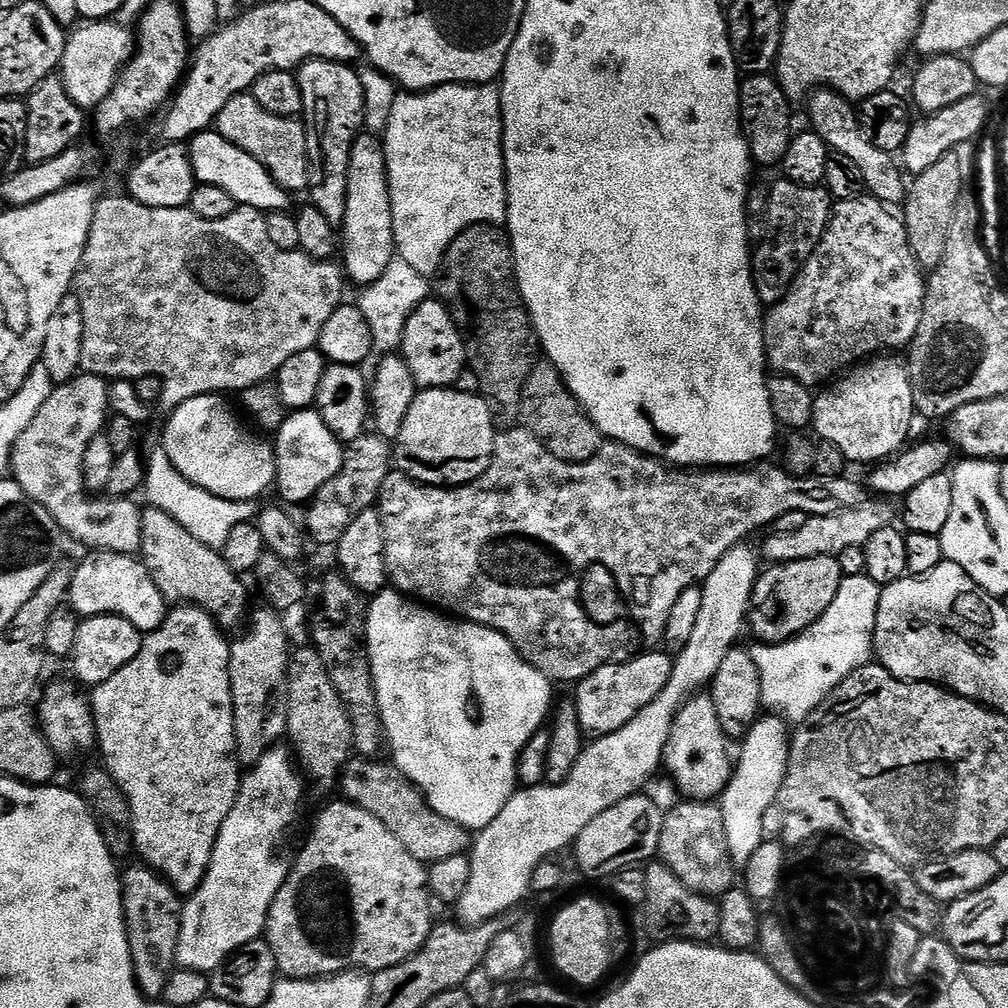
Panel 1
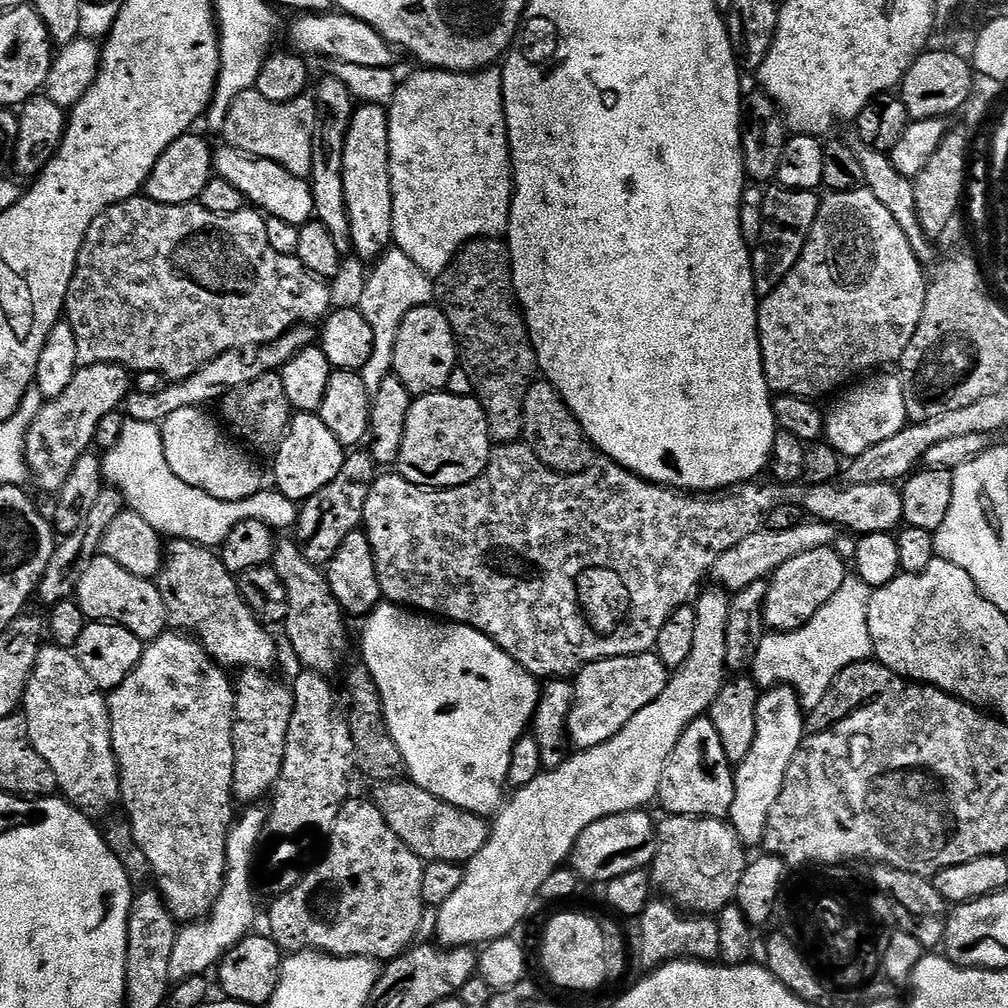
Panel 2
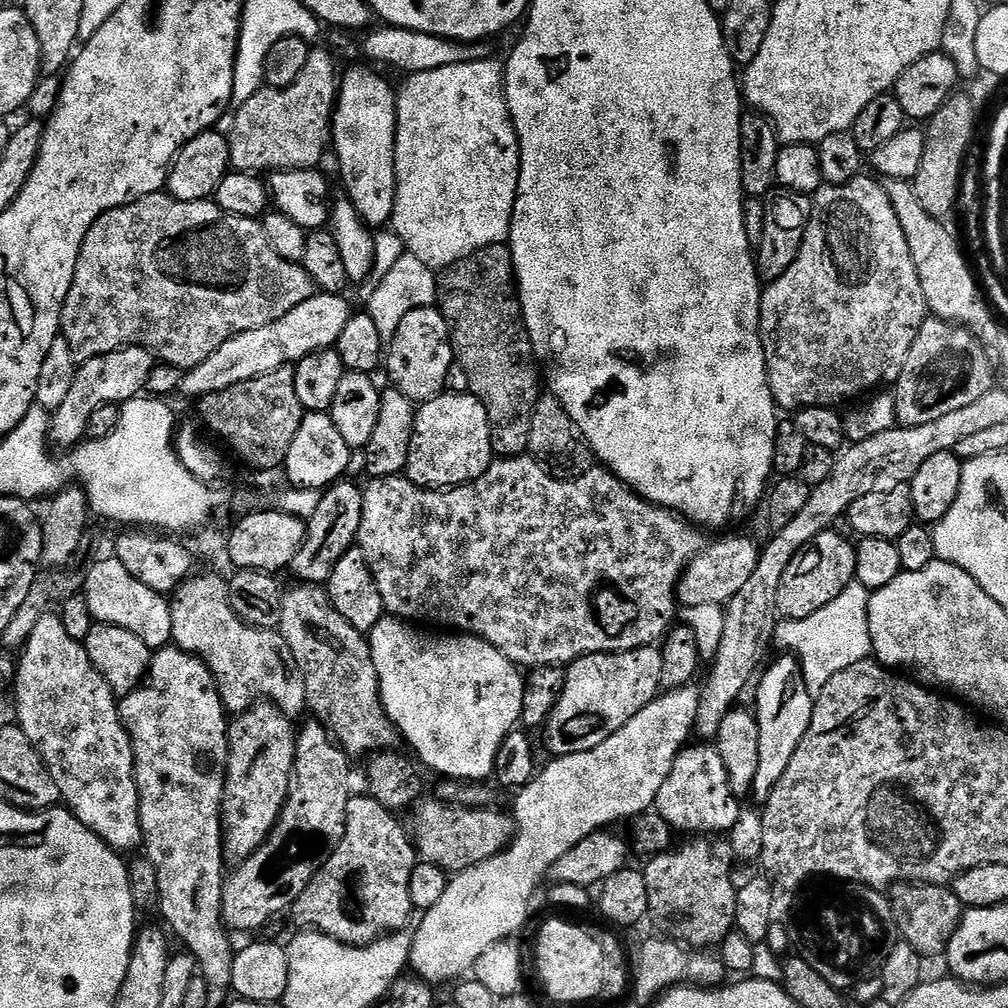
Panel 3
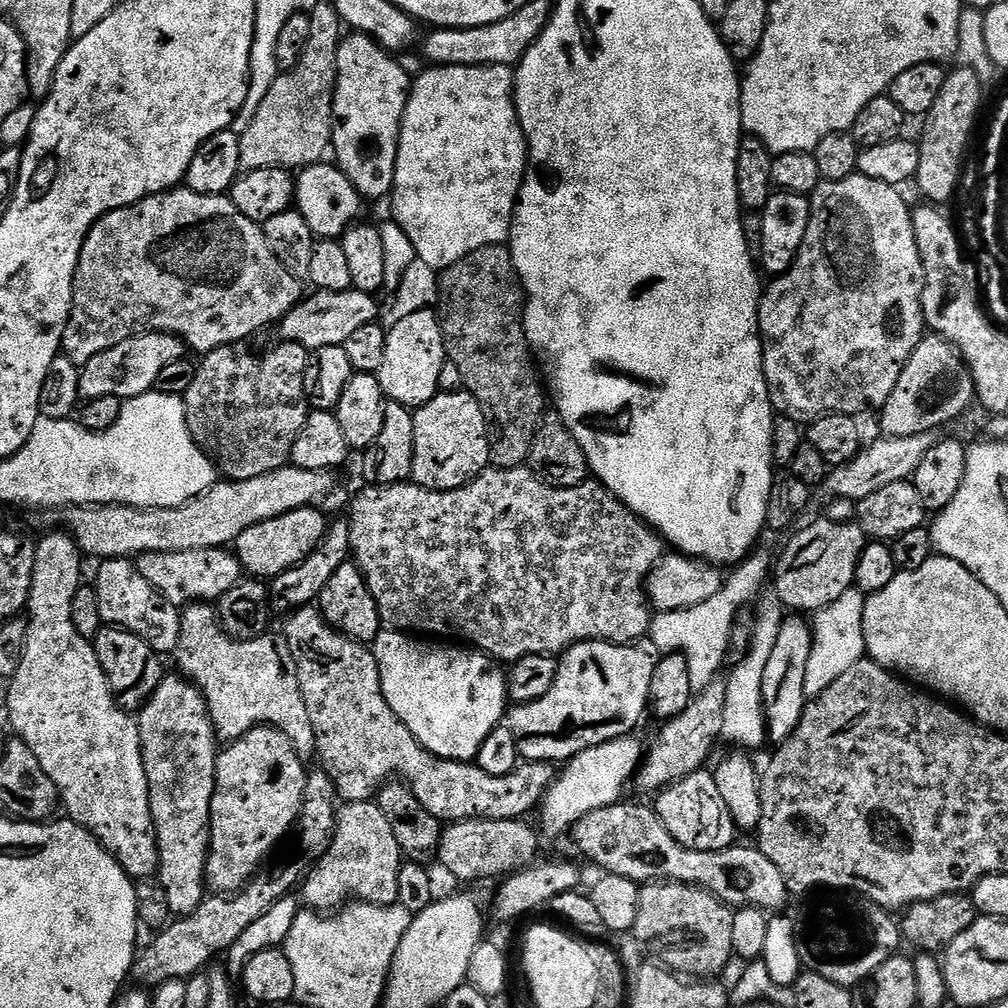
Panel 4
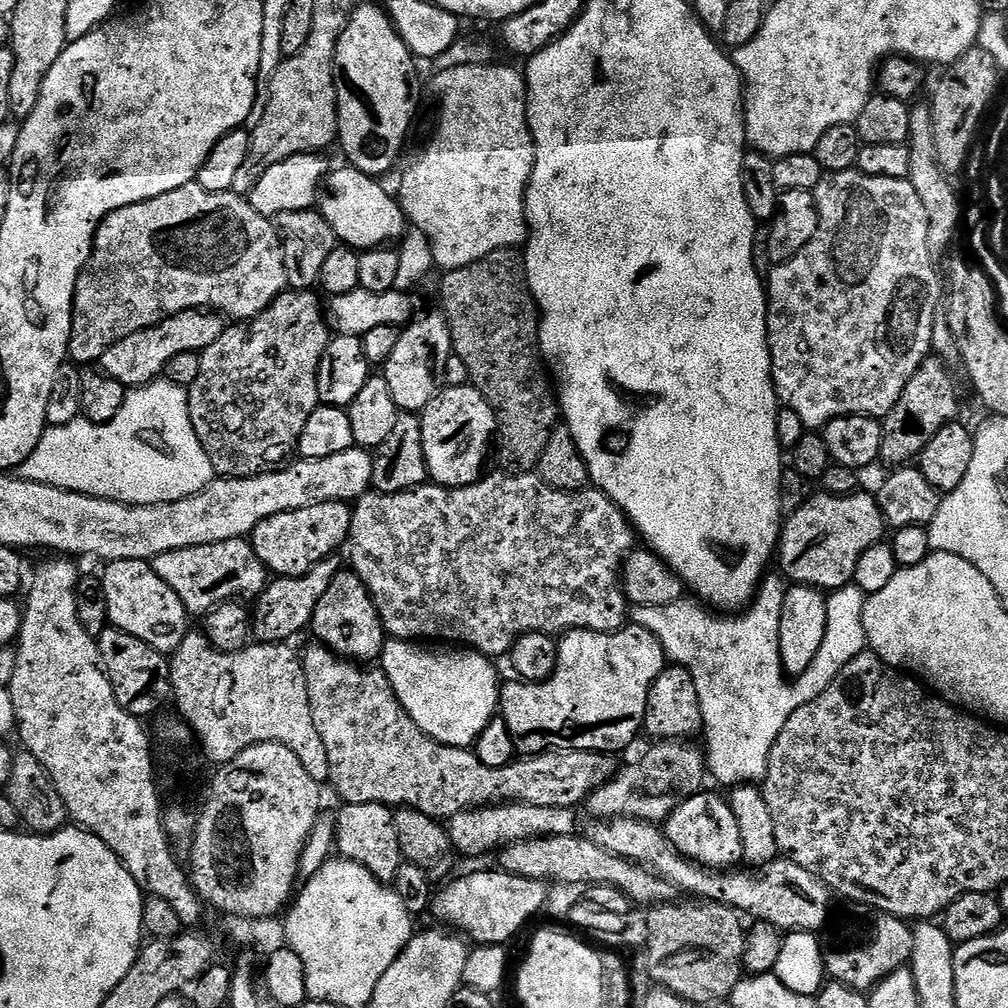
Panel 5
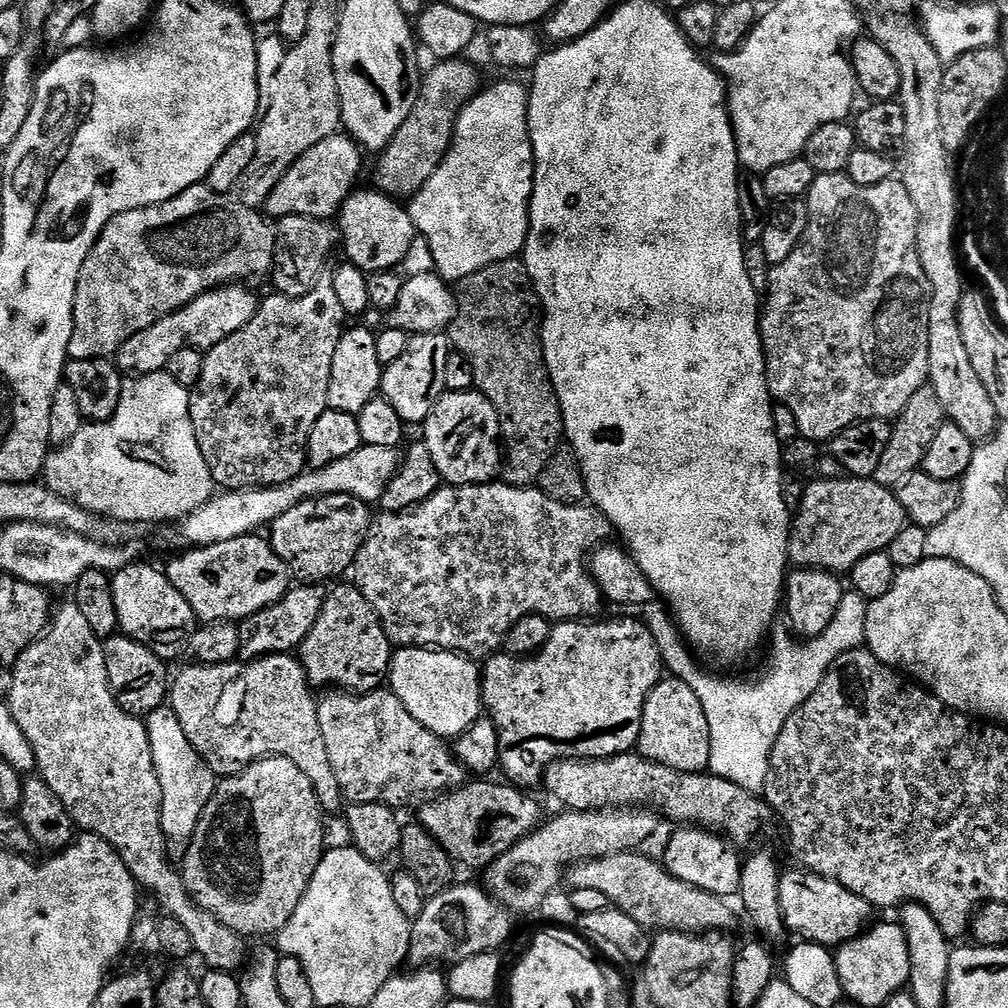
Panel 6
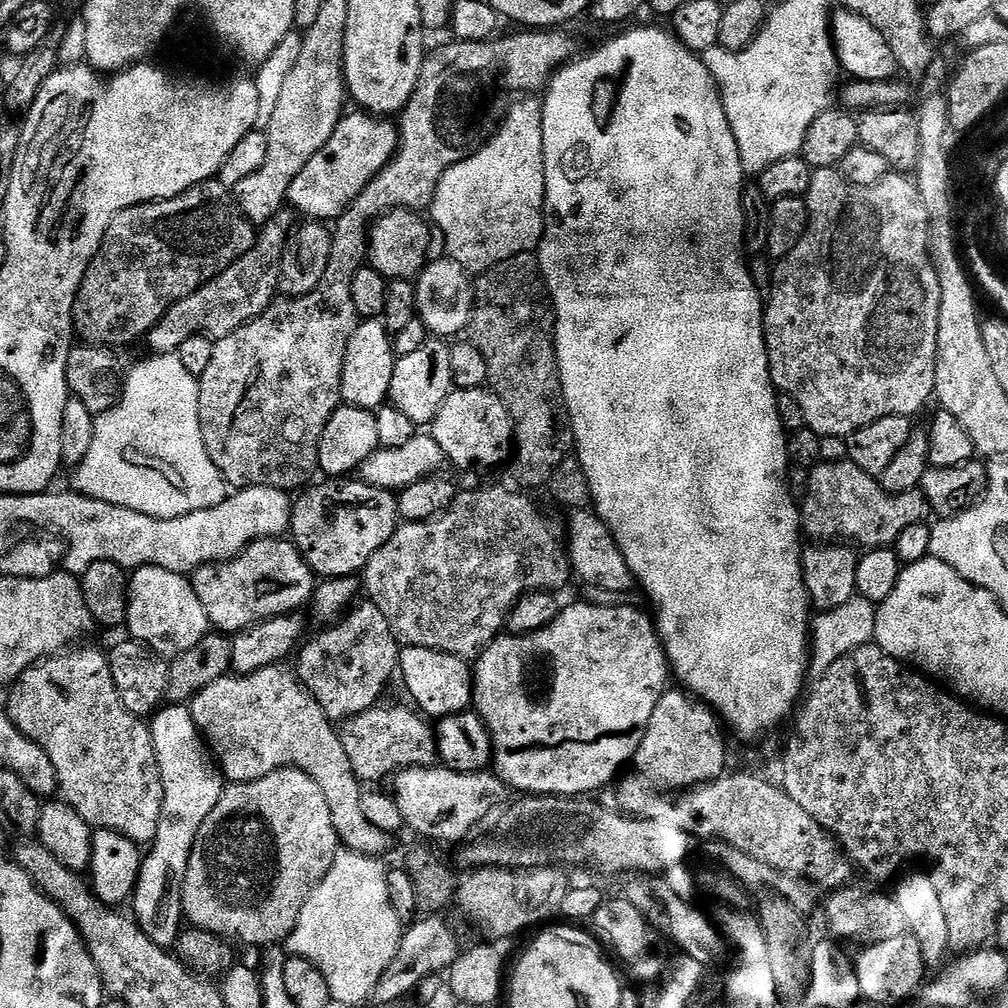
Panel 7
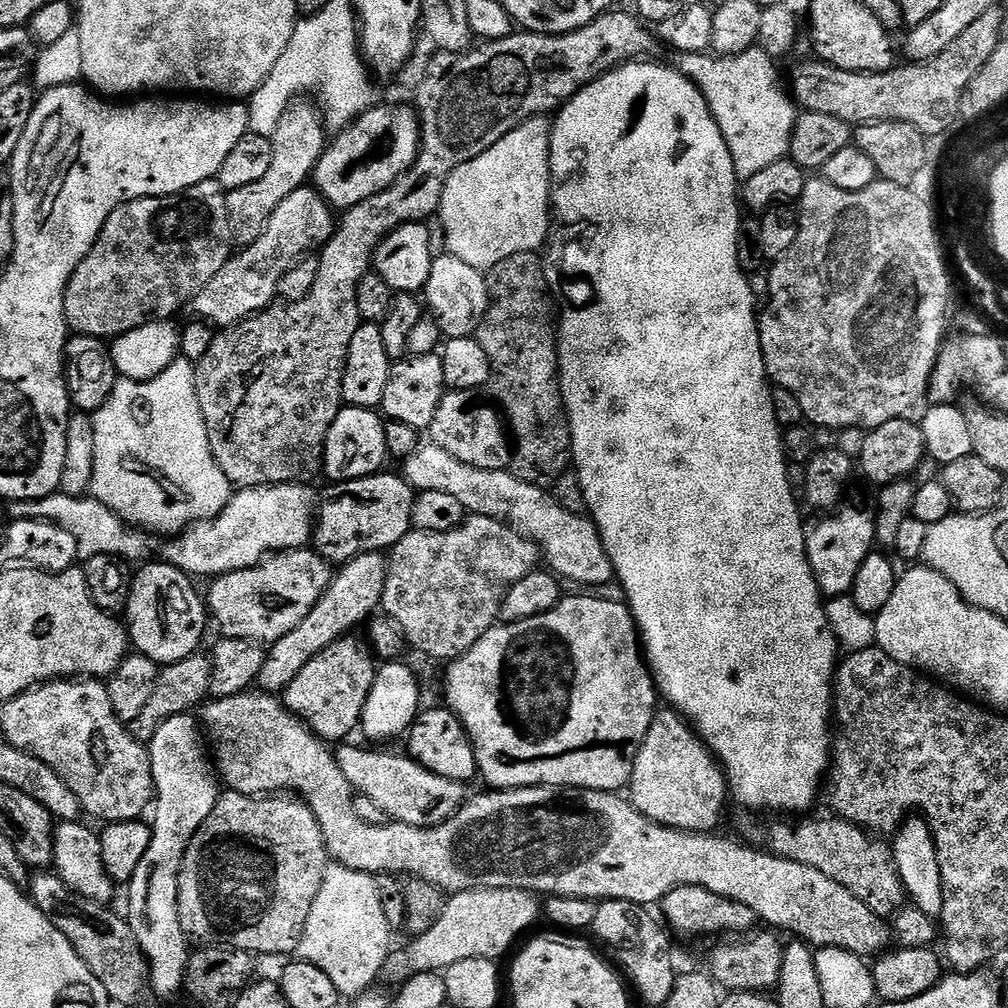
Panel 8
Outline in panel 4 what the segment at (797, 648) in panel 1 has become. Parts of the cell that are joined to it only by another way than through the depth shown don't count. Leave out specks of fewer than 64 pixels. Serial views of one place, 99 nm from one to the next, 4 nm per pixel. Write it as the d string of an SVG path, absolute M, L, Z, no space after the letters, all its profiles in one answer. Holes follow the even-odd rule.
M853 586L838 598L830 606L815 613L812 624L812 653L810 654L810 666L808 667L808 695L809 697L822 694L830 682L842 678L850 666L854 666L859 660L865 659L864 647L864 602L866 596L859 588Z

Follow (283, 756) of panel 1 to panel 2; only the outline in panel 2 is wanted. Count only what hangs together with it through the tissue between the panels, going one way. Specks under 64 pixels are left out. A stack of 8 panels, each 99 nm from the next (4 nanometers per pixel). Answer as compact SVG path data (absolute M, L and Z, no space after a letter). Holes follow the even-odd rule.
M248 806L243 810L245 812L235 817L232 827L228 830L226 842L228 871L224 873L224 885L214 902L212 911L203 920L185 923L176 933L174 950L170 950L170 978L173 982L184 980L187 976L204 976L211 968L213 971L224 957L224 953L229 952L238 941L243 940L253 931L252 923L256 920L256 892L252 889L252 863L256 860L256 843L262 840L266 832L268 812L260 809L260 806Z

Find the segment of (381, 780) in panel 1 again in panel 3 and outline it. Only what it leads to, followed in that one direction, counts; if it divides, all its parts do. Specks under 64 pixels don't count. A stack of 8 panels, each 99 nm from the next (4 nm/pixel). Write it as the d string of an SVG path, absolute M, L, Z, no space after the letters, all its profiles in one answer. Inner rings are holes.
M439 798L425 799L415 805L410 835L420 860L443 868L449 874L464 872L478 862L494 858L508 846L514 835L514 820L487 808L462 808L458 804L445 804Z

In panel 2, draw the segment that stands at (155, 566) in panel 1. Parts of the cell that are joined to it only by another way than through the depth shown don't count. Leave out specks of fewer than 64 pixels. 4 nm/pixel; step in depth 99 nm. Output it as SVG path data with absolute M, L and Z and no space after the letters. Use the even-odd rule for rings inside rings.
M173 539L167 545L164 566L158 577L162 602L166 606L168 623L173 629L194 634L213 660L225 670L272 670L276 664L276 640L269 629L253 614L240 593L240 581L220 561L213 549L194 540Z

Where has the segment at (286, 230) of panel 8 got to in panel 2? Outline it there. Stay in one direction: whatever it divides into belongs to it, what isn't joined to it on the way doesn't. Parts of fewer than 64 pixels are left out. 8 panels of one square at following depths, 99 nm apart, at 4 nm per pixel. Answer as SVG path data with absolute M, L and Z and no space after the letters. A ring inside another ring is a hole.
M85 364L77 368L70 386L58 398L45 400L28 431L24 453L34 484L36 480L42 491L58 493L66 478L70 478L74 462L93 447L98 422L106 414L117 411L133 388L133 377L121 364Z

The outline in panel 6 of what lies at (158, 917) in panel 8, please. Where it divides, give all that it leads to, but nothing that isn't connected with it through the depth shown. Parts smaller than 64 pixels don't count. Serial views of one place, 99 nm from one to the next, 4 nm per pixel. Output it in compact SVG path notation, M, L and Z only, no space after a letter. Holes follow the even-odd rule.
M165 706L154 710L146 717L146 723L158 782L162 782L162 830L171 851L180 854L187 849L210 798L216 792L218 772L208 765L202 754L198 754L198 750L194 750L173 708Z

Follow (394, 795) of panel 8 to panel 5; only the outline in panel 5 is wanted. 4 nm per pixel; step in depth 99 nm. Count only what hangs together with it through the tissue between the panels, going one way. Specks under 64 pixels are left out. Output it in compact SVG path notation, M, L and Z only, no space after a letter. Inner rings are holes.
M489 804L454 814L446 827L452 845L464 856L484 856L487 852L499 853L519 840L538 840L541 836L571 836L577 831L576 815L571 808L530 806L529 804Z

